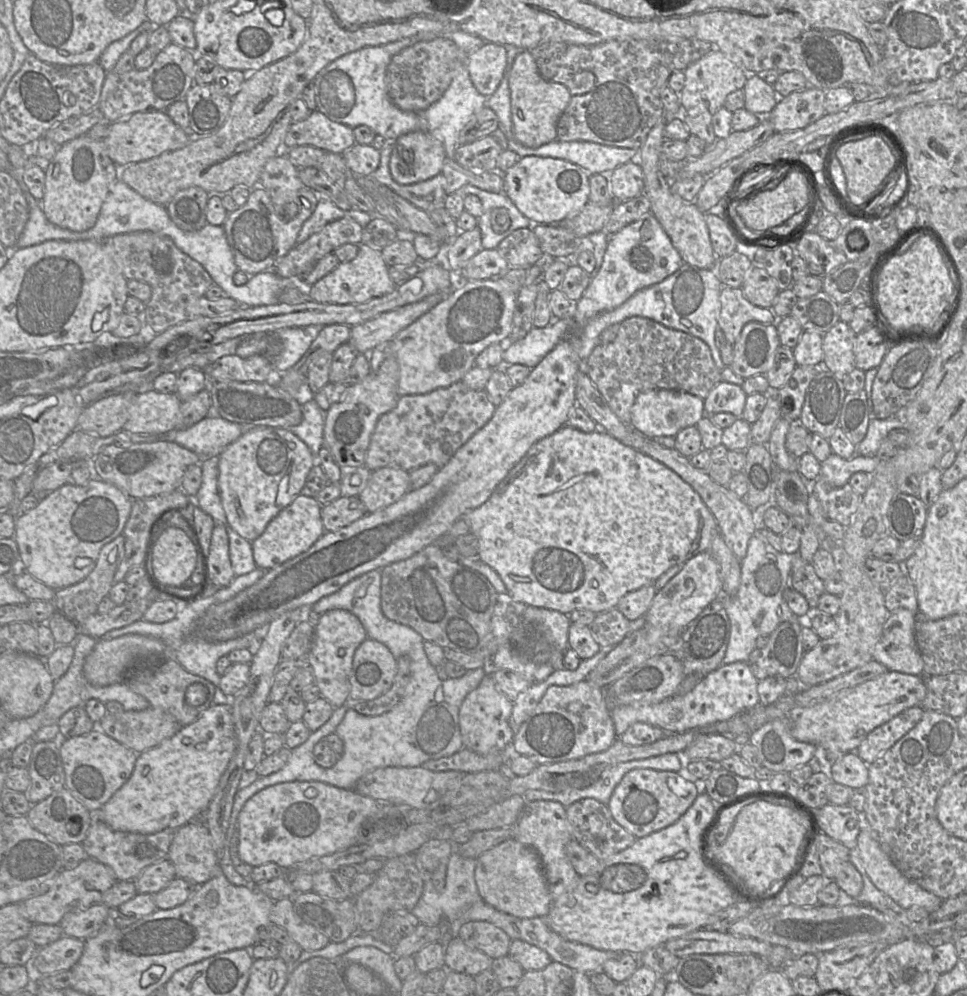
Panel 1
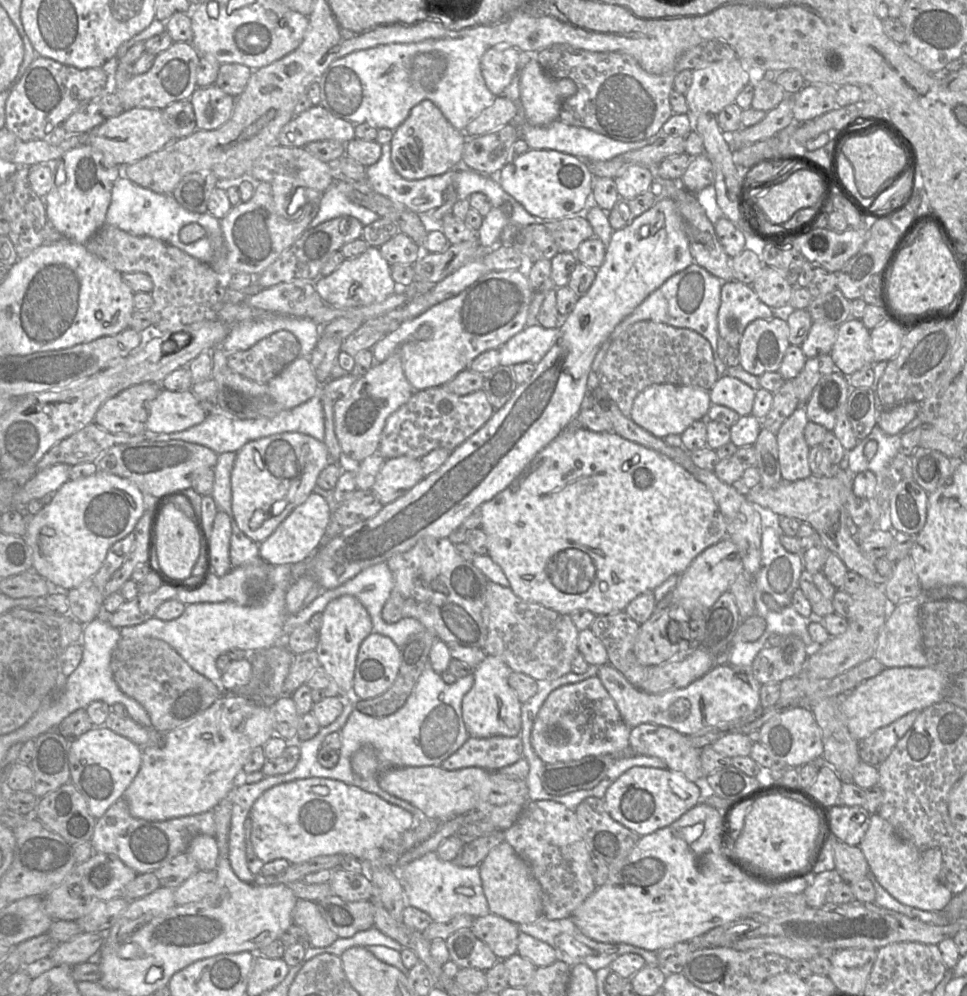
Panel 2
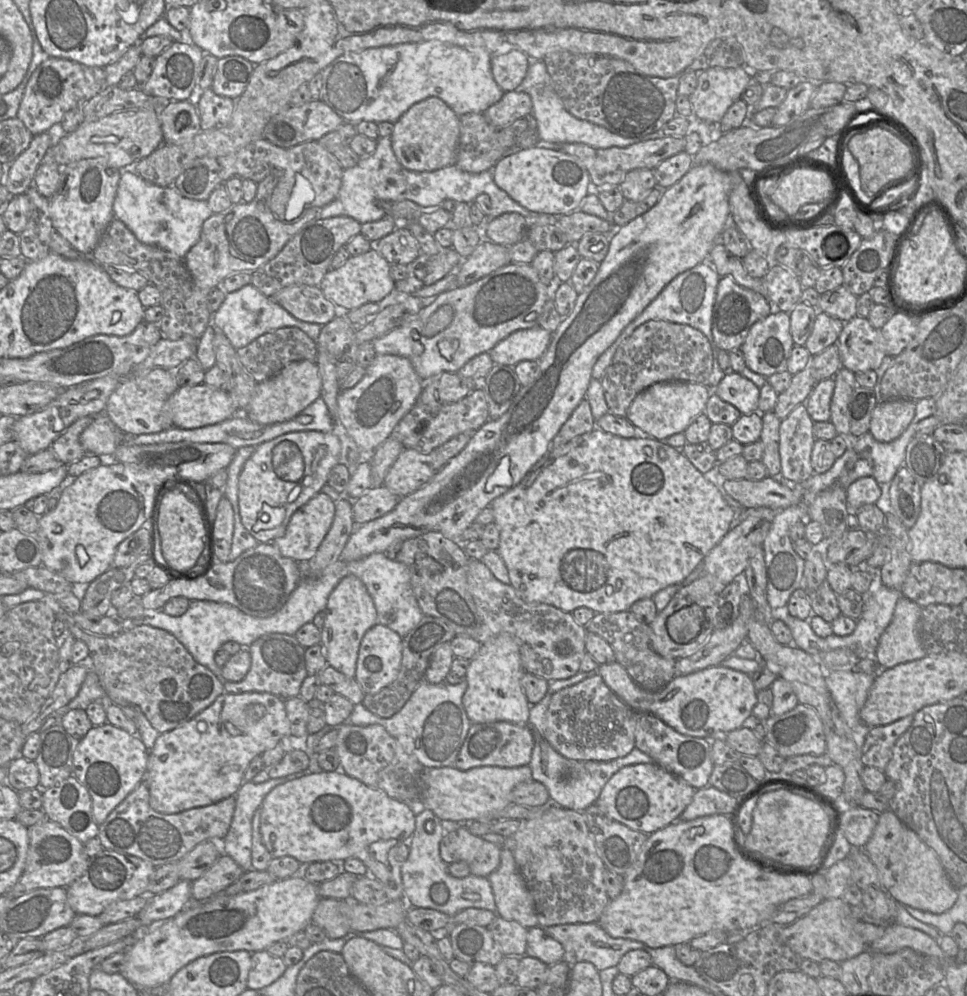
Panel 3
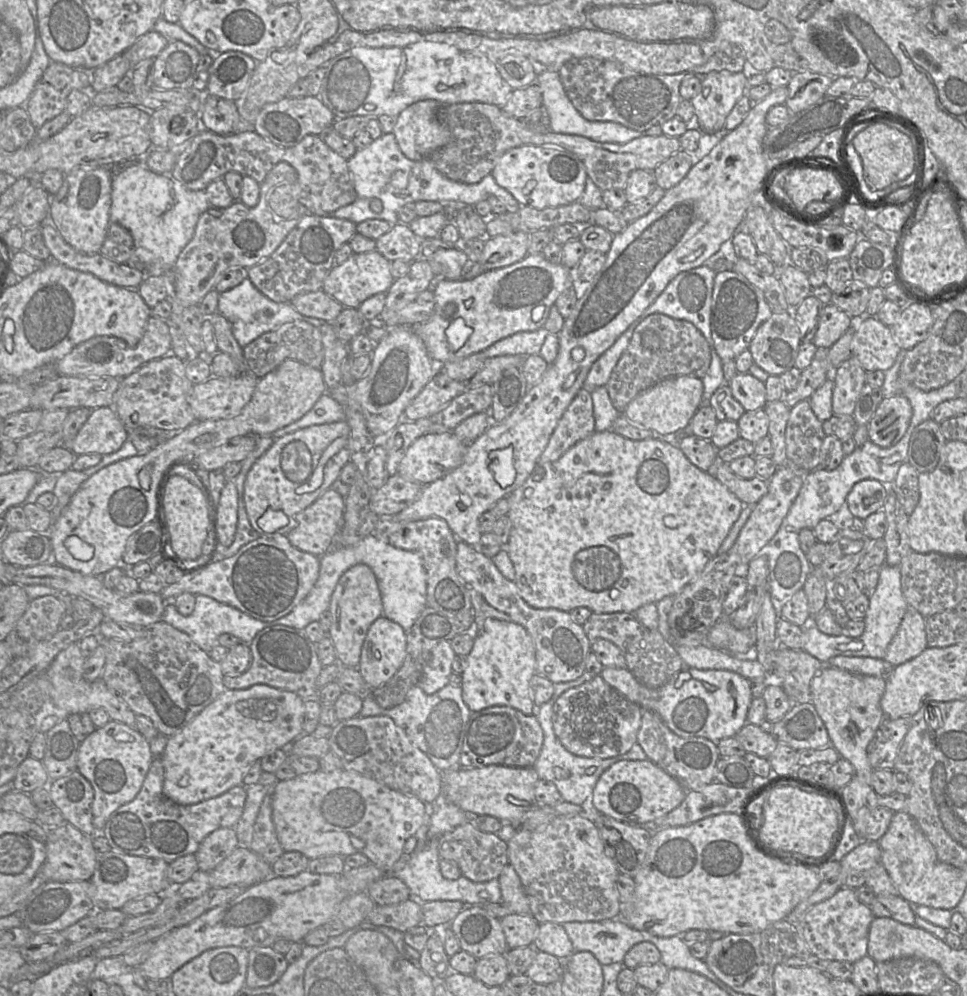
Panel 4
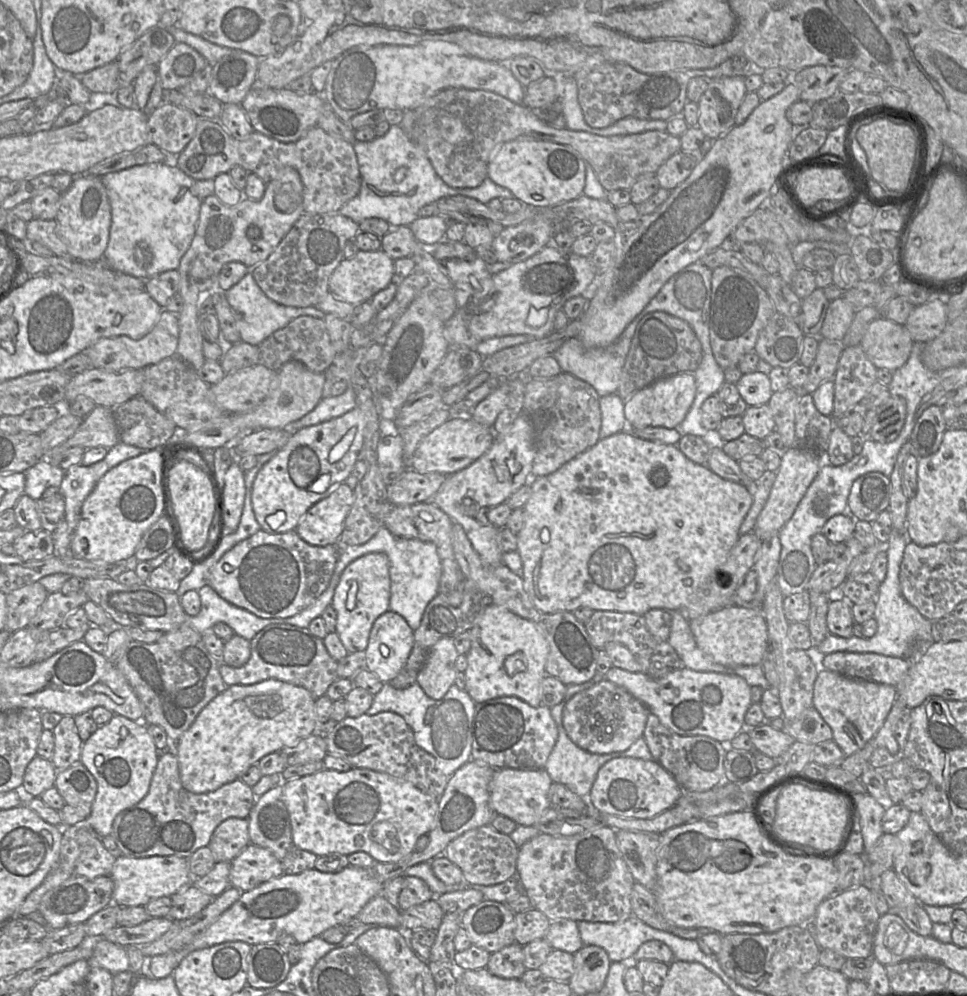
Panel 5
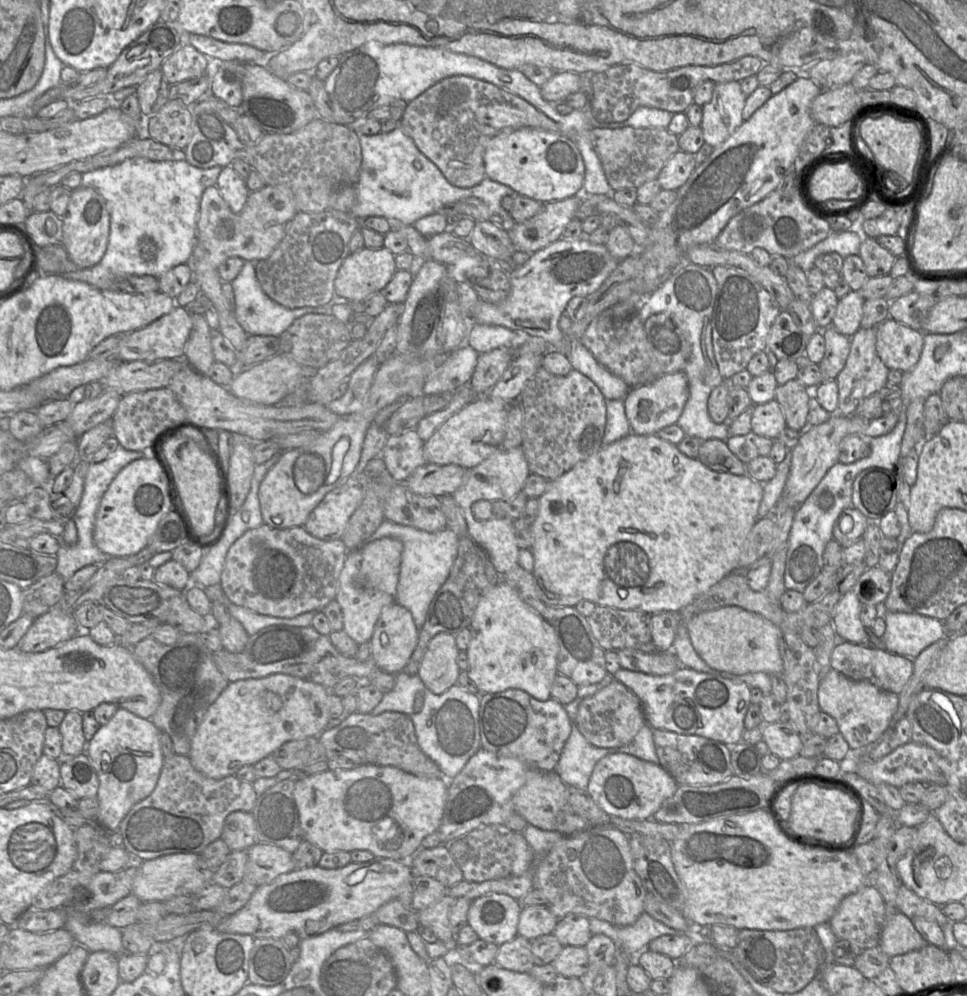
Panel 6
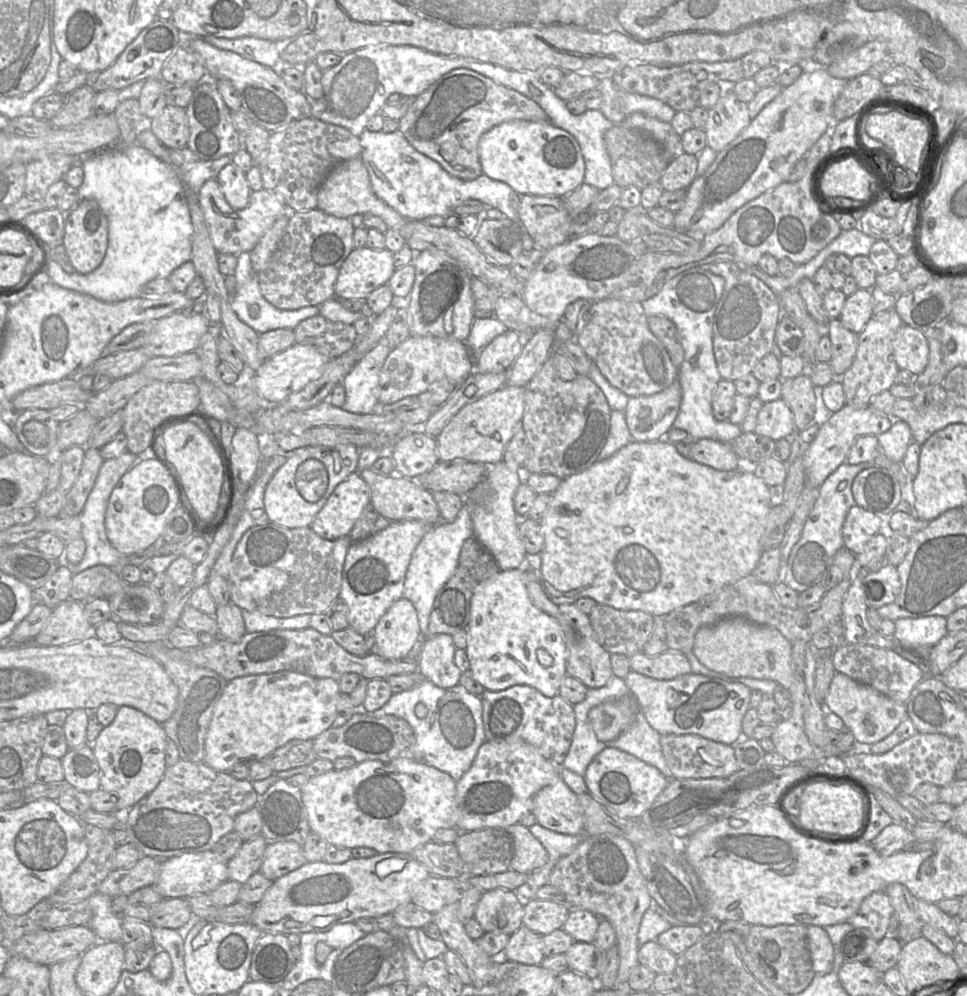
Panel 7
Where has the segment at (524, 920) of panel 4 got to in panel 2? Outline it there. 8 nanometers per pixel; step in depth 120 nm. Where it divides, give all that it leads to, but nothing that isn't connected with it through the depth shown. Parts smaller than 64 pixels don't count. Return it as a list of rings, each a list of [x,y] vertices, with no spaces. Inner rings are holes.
[[[490,913],[475,918],[470,929],[490,947],[499,960],[517,953],[520,930],[515,923]]]

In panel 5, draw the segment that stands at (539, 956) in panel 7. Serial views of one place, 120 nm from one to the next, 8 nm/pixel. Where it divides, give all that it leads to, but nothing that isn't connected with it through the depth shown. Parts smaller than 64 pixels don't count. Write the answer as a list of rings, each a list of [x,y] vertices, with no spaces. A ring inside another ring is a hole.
[[[515,942],[492,953],[486,968],[500,978],[520,979],[526,971],[522,945]]]

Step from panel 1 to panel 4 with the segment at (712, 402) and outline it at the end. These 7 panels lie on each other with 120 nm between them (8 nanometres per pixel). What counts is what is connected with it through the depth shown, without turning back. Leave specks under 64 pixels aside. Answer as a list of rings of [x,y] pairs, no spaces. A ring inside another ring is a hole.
[[[737,373],[728,383],[733,397],[745,411],[763,409],[766,401],[765,384],[747,373]]]

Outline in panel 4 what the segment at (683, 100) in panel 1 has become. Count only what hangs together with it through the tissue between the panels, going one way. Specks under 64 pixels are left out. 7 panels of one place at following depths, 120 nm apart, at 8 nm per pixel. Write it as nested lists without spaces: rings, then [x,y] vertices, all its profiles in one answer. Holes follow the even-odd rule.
[[[711,72],[702,76],[701,90],[690,100],[695,110],[698,129],[702,133],[725,133],[726,118],[746,91],[747,77],[743,72]]]

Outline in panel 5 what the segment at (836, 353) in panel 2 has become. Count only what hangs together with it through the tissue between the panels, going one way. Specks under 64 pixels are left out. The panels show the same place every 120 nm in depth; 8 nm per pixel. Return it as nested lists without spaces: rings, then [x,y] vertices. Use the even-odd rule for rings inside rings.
[[[878,316],[868,325],[859,345],[877,369],[895,371],[907,362],[914,341],[904,325]]]

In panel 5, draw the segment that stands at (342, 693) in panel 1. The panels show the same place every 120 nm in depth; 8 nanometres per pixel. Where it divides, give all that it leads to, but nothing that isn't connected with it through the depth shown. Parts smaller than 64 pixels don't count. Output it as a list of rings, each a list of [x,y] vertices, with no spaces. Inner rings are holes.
[[[369,553],[351,562],[341,575],[331,605],[337,613],[335,632],[348,654],[366,650],[374,621],[389,610],[389,566],[389,558],[385,553]]]

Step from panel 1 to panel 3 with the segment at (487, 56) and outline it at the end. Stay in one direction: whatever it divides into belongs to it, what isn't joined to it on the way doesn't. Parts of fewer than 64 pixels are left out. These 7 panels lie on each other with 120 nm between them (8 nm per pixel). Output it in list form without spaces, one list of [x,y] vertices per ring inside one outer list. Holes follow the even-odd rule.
[[[520,49],[491,56],[491,71],[494,80],[504,91],[517,90],[526,76],[530,58]]]

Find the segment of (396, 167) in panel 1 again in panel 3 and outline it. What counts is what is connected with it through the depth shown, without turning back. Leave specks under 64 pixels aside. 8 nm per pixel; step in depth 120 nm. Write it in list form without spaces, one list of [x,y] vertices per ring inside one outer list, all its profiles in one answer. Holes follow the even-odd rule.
[[[428,97],[413,104],[395,123],[390,136],[399,163],[414,172],[432,172],[455,164],[460,136],[459,117],[443,100]]]

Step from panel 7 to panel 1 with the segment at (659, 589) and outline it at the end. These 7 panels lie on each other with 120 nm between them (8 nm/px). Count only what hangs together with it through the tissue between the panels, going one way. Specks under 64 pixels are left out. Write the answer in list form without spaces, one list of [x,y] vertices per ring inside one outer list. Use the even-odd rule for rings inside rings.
[[[568,425],[534,443],[497,485],[489,499],[459,519],[463,519],[469,525],[470,532],[478,539],[479,559],[497,572],[514,601],[556,610],[568,616],[578,609],[600,614],[616,608],[620,599],[627,593],[647,585],[654,585],[655,581],[672,566],[685,563],[696,554],[707,551],[712,539],[719,533],[714,516],[699,494],[673,470],[652,457],[622,444],[601,429],[584,433]]]

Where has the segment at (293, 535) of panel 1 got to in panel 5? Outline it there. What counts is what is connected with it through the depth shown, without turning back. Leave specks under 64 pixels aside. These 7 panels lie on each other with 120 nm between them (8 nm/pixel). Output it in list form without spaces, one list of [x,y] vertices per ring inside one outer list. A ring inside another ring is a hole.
[[[345,483],[308,509],[296,532],[313,546],[337,545],[345,519],[354,503],[354,491]]]

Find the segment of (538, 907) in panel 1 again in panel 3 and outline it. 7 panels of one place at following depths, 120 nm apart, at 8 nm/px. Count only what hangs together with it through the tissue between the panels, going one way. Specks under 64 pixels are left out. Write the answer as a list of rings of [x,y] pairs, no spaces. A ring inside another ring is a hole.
[[[501,847],[500,865],[488,877],[491,884],[496,903],[496,914],[498,917],[509,921],[516,921],[526,928],[538,925],[538,918],[534,909],[534,901],[527,887],[511,851]]]

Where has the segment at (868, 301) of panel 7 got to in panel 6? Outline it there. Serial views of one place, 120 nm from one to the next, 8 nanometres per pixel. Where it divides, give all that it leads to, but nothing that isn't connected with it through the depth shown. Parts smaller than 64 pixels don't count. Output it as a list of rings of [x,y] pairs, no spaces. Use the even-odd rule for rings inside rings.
[[[850,290],[839,299],[831,326],[839,333],[852,337],[860,328],[864,298]]]

